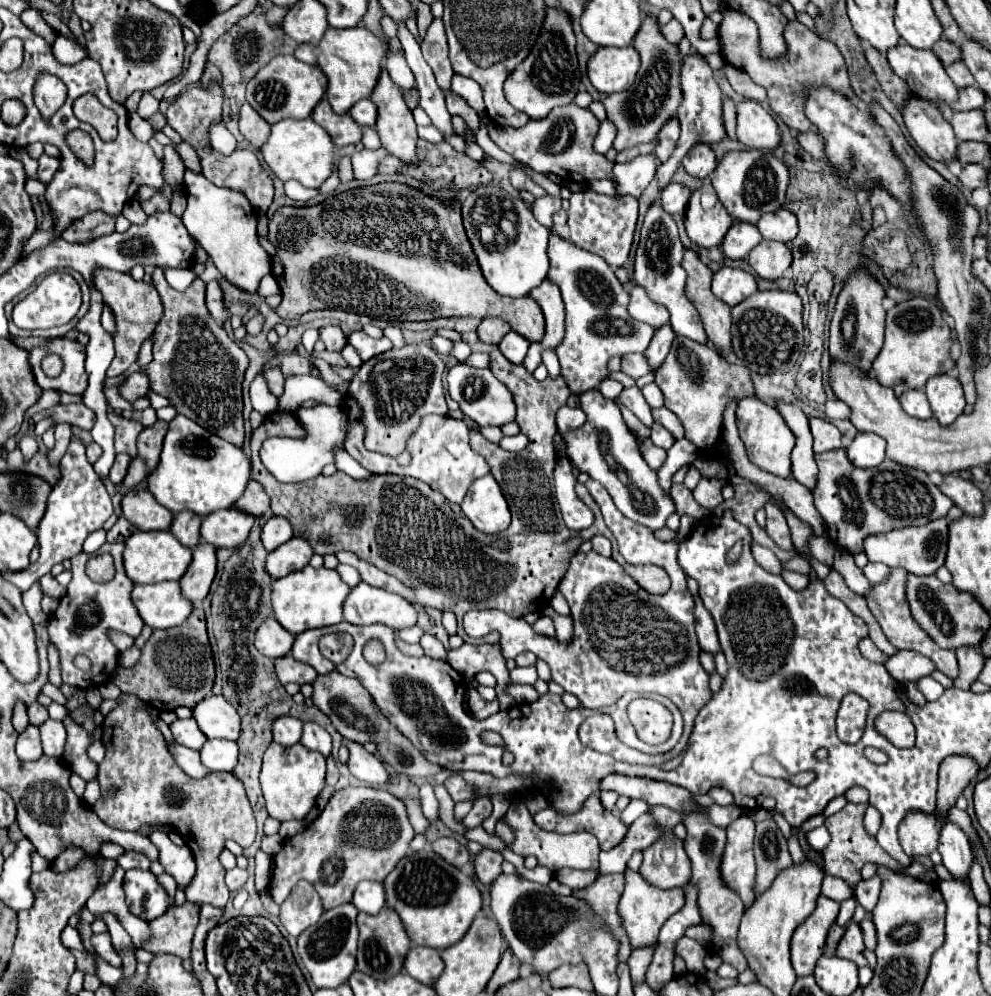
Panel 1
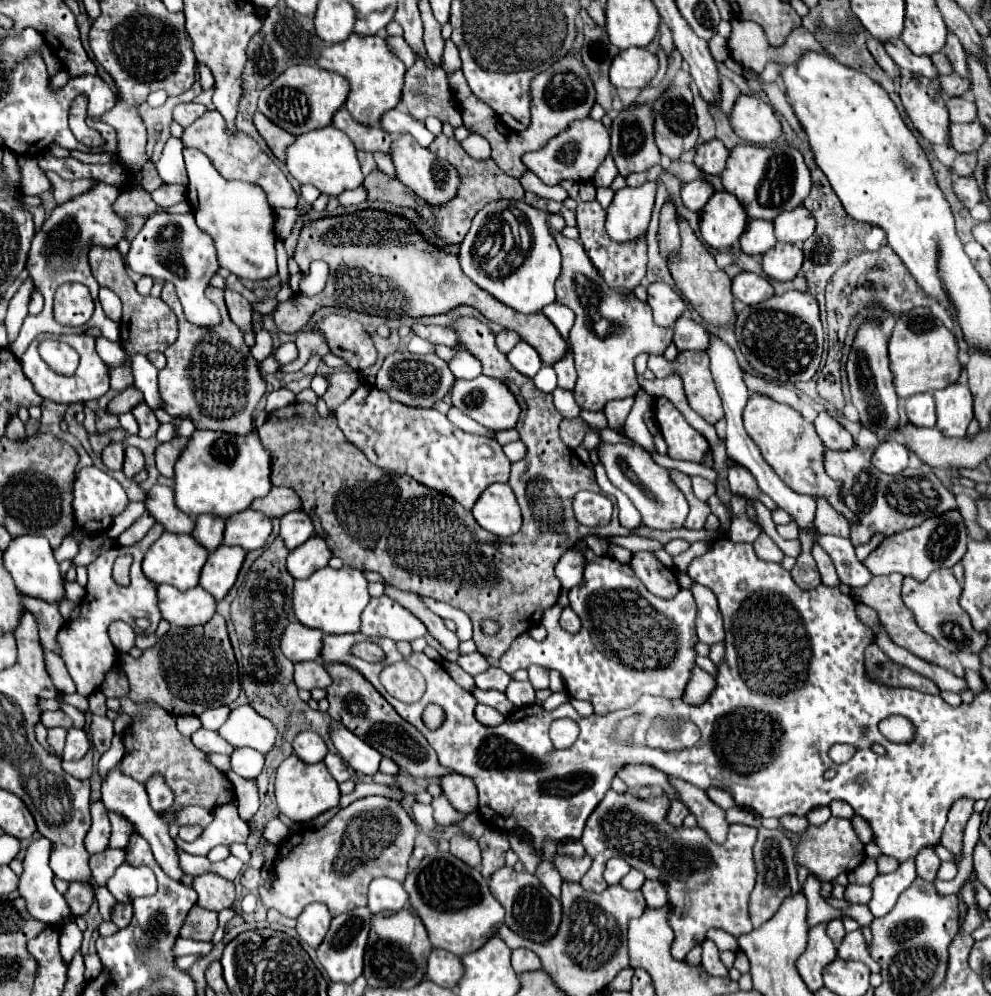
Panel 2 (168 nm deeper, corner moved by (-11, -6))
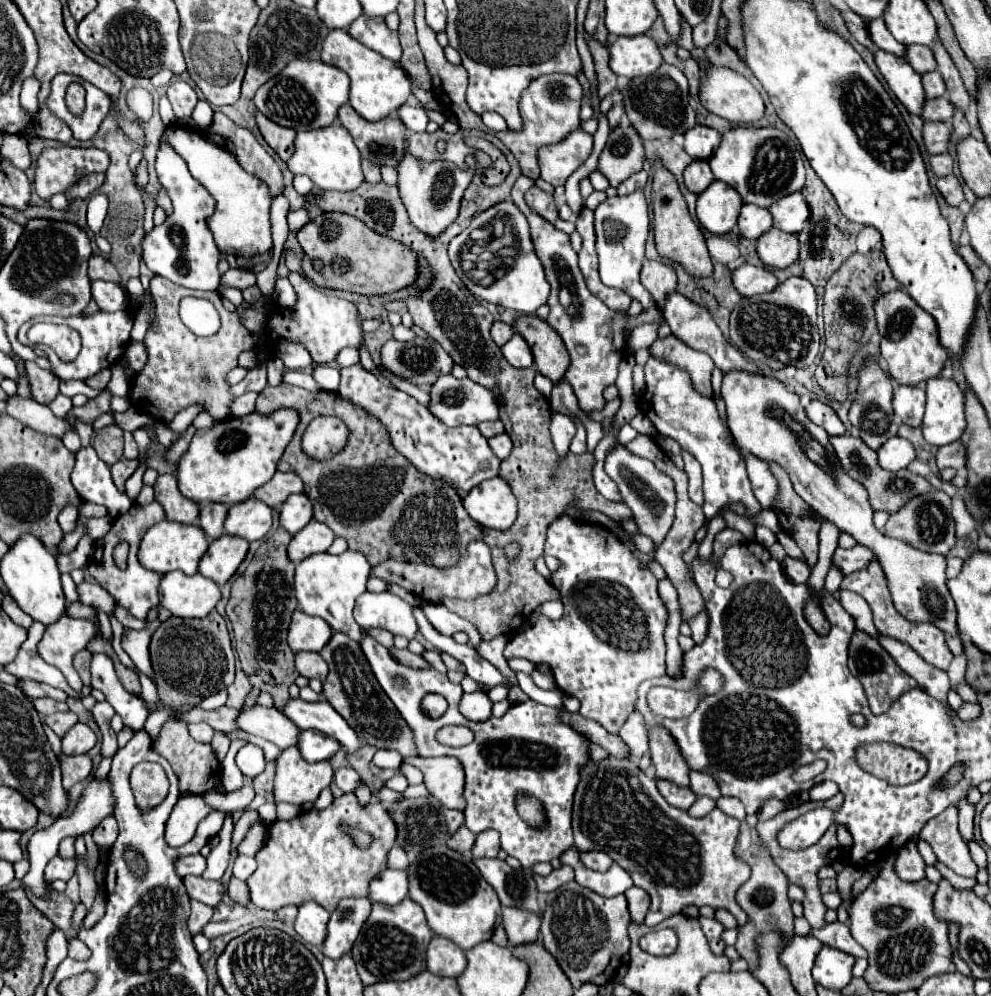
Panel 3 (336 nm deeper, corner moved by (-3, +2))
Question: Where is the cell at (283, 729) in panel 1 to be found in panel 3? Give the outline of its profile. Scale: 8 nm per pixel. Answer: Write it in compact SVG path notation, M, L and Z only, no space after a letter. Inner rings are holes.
M300 732L296 746L300 748L304 760L308 762L328 760L340 750L340 744L336 744L334 738L324 736L322 732Z

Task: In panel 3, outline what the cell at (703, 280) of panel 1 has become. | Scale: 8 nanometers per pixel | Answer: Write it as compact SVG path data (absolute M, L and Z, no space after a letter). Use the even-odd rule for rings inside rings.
M658 162L654 164L652 210L654 210L654 240L656 240L658 254L662 258L670 260L672 264L680 264L694 278L712 276L712 260L710 260L710 254L706 248L704 234L688 214L688 206L676 184L676 178L672 176L672 172L662 168Z

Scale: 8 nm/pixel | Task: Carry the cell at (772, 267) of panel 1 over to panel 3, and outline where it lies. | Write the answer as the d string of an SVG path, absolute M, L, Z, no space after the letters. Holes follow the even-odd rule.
M770 228L758 238L758 258L768 268L788 268L798 260L798 238Z

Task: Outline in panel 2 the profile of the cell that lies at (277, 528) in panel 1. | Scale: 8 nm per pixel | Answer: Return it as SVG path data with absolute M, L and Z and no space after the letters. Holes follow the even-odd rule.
M294 510L288 512L282 518L280 524L280 538L284 540L284 544L288 544L288 548L296 548L300 544L304 544L310 536L314 534L314 526L310 516L304 510Z

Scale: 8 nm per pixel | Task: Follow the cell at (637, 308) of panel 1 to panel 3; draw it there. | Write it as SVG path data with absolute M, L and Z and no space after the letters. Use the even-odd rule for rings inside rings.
M644 260L644 268L640 274L642 286L650 292L652 300L658 308L664 308L666 296L670 296L676 290L676 274L674 268L662 262L650 262Z

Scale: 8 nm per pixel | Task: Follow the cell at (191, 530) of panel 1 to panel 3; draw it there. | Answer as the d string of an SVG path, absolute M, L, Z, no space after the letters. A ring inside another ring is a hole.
M204 504L204 506L200 506L198 524L200 524L200 528L204 530L204 534L208 536L210 542L224 534L222 524L224 524L226 512L228 512L228 506L224 506L224 504Z

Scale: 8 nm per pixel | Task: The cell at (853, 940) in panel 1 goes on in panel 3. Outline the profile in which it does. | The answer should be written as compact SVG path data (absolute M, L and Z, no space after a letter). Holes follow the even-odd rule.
M842 922L826 924L820 930L812 930L812 936L816 936L826 946L840 948L840 950L856 956L856 958L866 958L866 950L852 938L848 924L842 924Z

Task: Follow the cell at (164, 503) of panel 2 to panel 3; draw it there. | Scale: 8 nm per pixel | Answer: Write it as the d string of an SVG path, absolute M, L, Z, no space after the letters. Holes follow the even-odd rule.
M174 474L158 476L154 488L154 500L164 508L166 520L180 524L196 524L198 522L198 504L184 498L178 490L178 482Z

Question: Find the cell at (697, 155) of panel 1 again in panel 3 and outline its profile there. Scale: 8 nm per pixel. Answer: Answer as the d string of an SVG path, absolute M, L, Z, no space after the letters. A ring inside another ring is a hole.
M696 124L684 136L686 136L684 150L692 160L708 160L720 146L720 138L722 138L714 128L700 126L700 124Z

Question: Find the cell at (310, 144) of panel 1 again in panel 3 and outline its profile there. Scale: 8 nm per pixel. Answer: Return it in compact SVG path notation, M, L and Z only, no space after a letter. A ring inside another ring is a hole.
M338 122L328 128L316 128L310 132L298 132L294 140L294 154L286 162L292 174L306 174L314 186L322 190L354 190L364 180L360 170L360 152L348 134Z

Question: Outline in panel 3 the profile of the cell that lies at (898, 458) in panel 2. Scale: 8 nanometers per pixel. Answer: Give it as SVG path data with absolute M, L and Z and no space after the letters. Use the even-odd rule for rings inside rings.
M894 436L888 442L882 444L882 448L878 450L878 464L884 470L900 470L900 468L908 468L908 464L914 460L914 448L908 440Z

